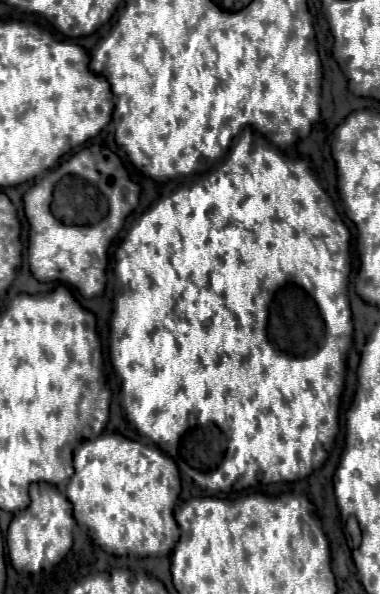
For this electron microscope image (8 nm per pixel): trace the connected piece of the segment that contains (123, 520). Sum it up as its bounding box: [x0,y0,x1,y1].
[66,432,180,558]

